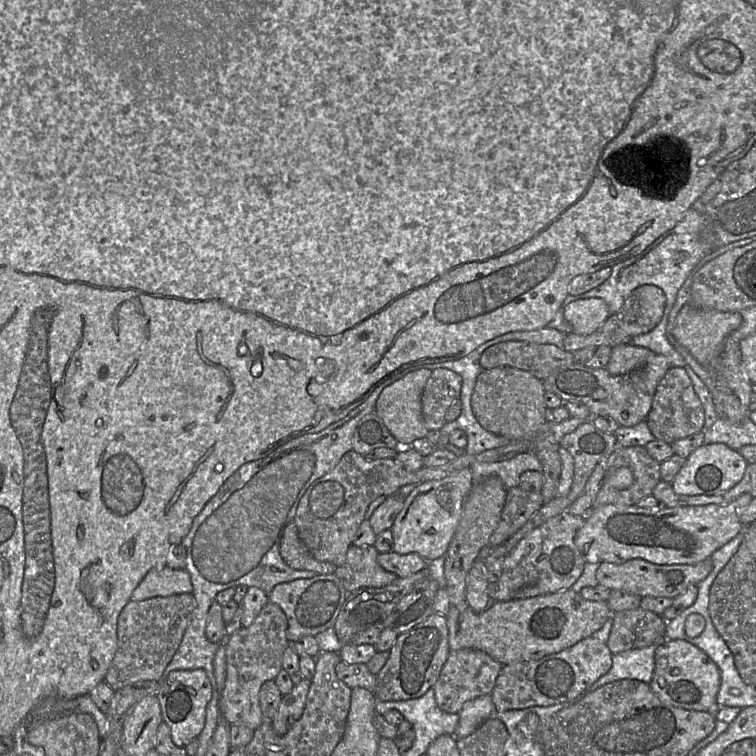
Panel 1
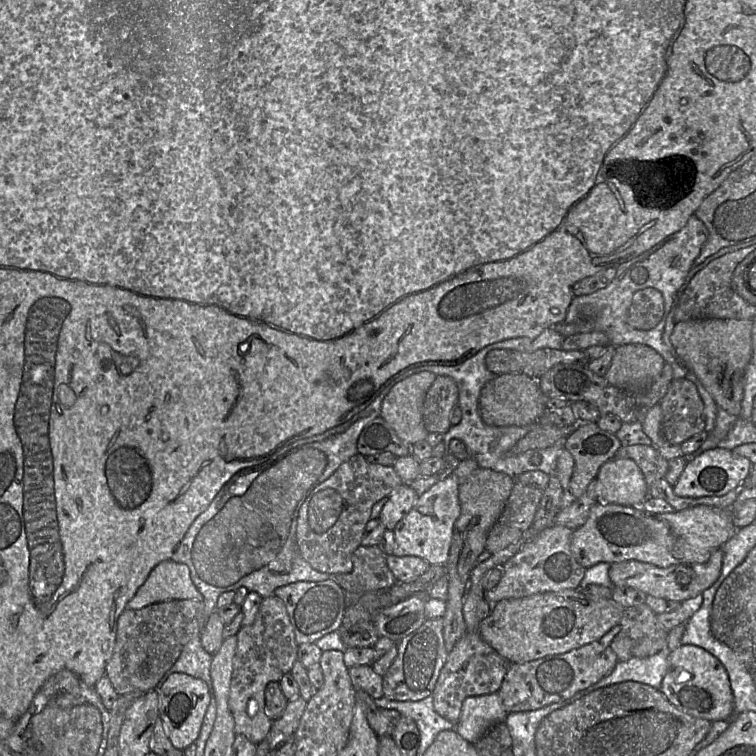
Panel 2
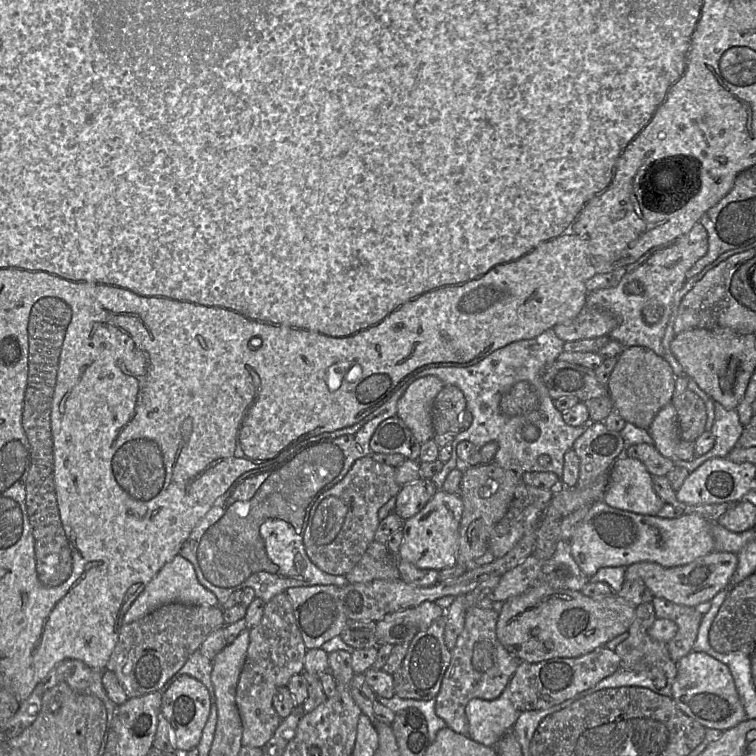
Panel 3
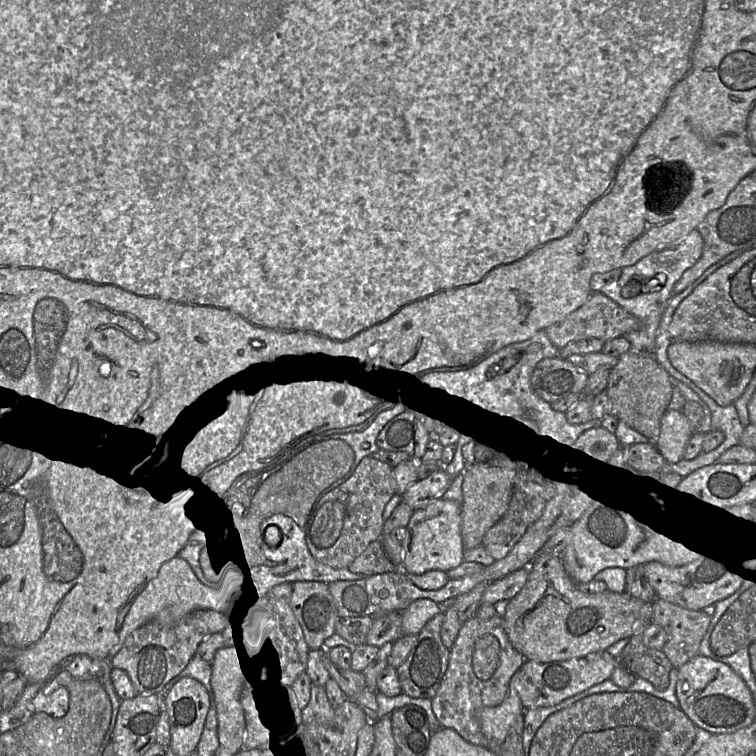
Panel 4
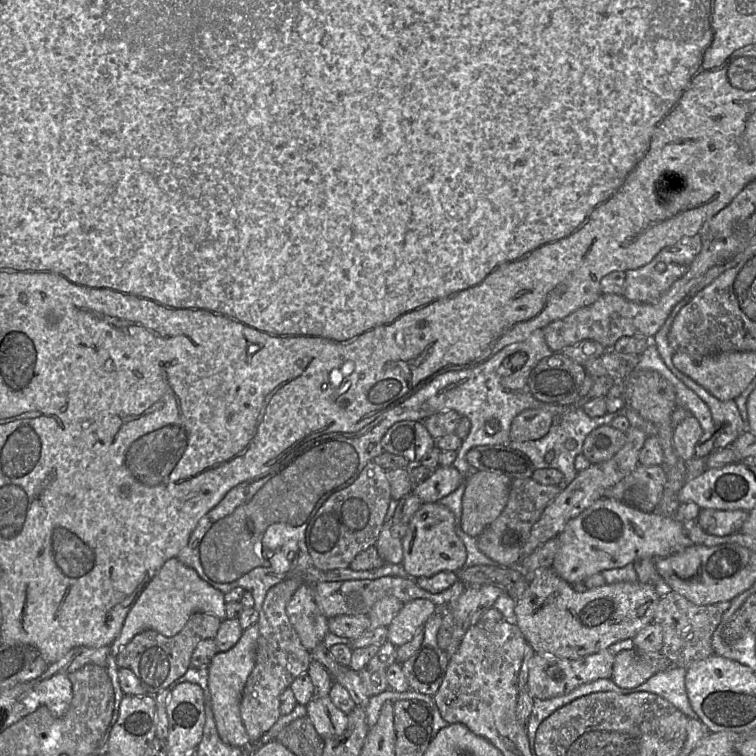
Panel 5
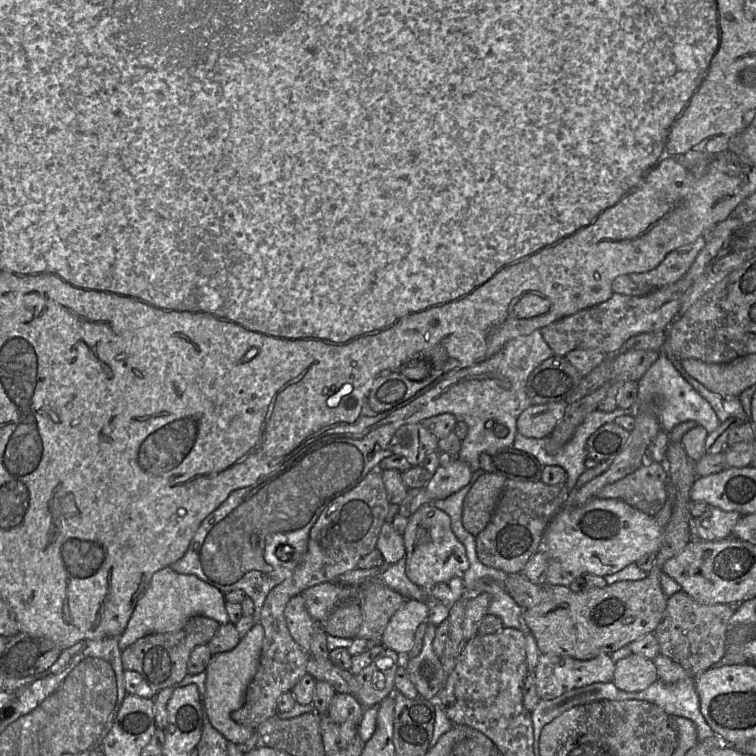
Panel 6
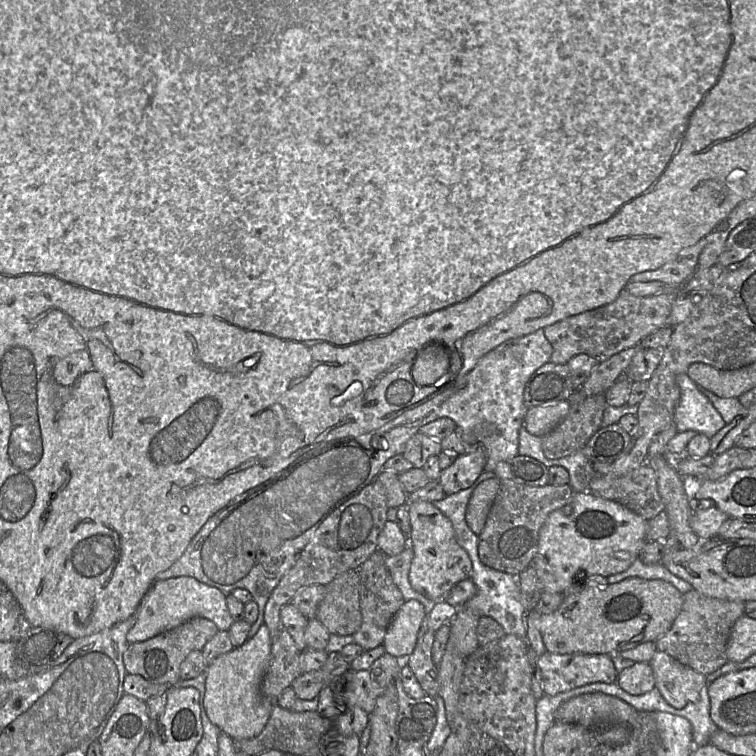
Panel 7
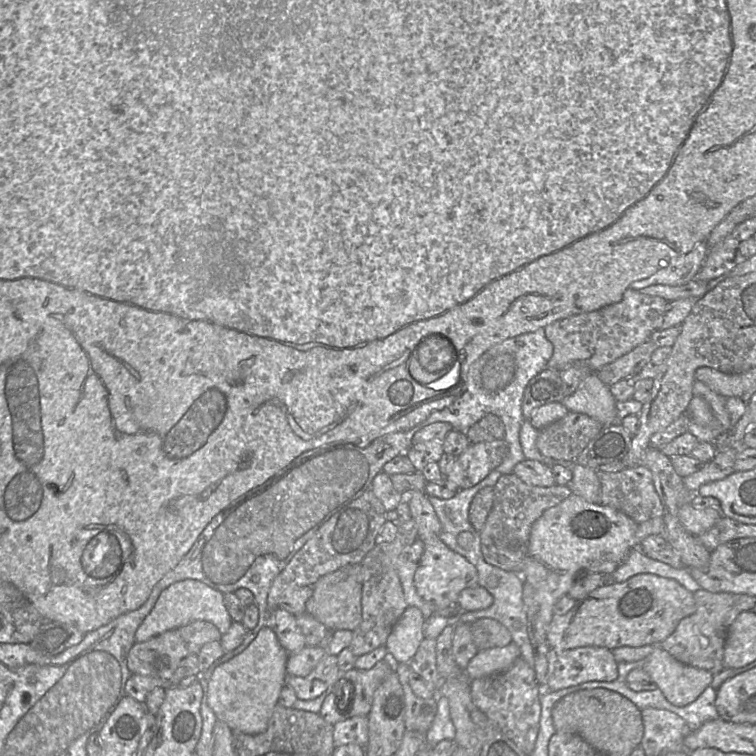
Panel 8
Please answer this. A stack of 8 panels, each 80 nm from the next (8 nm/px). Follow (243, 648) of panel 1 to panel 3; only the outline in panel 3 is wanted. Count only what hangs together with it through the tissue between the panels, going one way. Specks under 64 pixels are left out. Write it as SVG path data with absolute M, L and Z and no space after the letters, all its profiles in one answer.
M286 590L266 602L261 620L250 629L246 660L236 689L243 746L262 748L273 736L282 720L273 707L273 697L279 687L287 686L294 674L304 671L306 651Z

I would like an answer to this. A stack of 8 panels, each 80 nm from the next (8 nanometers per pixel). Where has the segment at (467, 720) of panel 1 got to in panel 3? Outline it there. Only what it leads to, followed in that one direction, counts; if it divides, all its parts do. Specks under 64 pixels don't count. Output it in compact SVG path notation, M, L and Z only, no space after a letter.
M508 685L495 700L471 699L465 708L468 736L477 743L495 748L497 742L512 730L520 713L511 702Z

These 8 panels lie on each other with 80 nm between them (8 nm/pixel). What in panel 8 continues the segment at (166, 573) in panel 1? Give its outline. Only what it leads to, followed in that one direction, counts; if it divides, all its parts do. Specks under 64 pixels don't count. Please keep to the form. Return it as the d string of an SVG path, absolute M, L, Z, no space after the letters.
M186 579L175 582L161 592L153 609L136 630L135 641L145 642L197 620L211 622L221 635L226 634L233 623L224 604L224 595L220 591L198 580Z

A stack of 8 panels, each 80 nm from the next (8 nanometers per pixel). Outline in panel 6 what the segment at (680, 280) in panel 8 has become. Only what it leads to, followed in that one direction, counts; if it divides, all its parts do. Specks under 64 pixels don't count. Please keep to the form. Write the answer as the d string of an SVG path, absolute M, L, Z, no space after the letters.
M700 236L693 243L668 253L655 269L648 272L631 273L628 276L636 284L647 284L655 289L673 284L686 274L704 246L705 239Z

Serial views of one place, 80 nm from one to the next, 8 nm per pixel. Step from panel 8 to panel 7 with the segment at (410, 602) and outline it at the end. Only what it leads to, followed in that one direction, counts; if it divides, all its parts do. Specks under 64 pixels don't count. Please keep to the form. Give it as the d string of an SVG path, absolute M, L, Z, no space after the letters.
M406 546L405 549L398 555L386 557L385 565L389 570L389 573L401 591L405 601L417 600L419 601L428 615L436 602L426 598L419 592L413 589L409 581L409 571L411 567L411 562L413 560L414 552L412 546Z

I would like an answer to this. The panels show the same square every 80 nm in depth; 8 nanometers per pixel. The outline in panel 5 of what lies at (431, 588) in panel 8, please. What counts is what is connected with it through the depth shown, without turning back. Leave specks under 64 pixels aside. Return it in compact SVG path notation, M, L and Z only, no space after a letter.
M424 503L408 523L408 531L401 539L403 548L402 565L413 579L433 576L439 572L457 573L466 562L466 549L455 531L455 518L446 506Z

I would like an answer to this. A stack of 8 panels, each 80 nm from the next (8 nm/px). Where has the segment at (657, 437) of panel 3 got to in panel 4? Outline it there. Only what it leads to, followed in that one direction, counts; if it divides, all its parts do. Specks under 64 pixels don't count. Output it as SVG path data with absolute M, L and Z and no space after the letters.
M668 409L661 419L660 434L655 445L664 459L674 465L684 459L686 446L694 434L686 416Z

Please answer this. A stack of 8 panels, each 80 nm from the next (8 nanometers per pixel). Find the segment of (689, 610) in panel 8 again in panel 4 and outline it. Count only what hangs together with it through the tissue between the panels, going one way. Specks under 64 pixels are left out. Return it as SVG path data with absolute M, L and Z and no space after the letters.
M538 553L529 565L529 577L523 589L508 601L503 620L508 638L525 661L564 661L584 657L590 653L606 650L617 641L631 637L644 602L626 592L605 591L586 595L565 571L561 557Z

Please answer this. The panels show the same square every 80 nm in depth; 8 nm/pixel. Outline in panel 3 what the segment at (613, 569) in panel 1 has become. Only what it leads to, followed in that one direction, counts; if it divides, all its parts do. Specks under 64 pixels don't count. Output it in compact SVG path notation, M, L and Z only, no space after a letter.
M712 551L695 561L677 567L663 567L654 562L638 562L625 568L625 580L642 580L658 598L679 605L695 607L711 600L721 590L727 588L737 569L738 557L734 553Z

